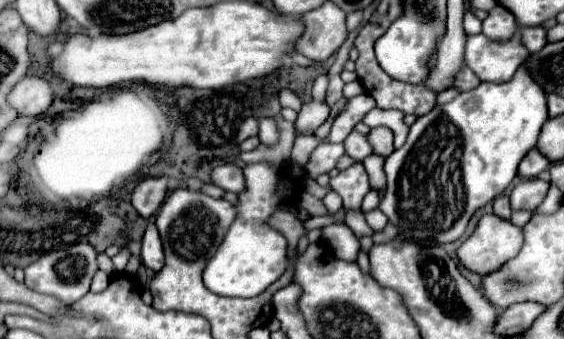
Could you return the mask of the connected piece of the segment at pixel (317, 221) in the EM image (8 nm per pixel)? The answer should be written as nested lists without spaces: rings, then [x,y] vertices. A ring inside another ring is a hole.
[[[315,216],[306,220],[304,224],[304,229],[310,231],[315,228],[324,227],[329,224],[335,223],[333,216]]]

